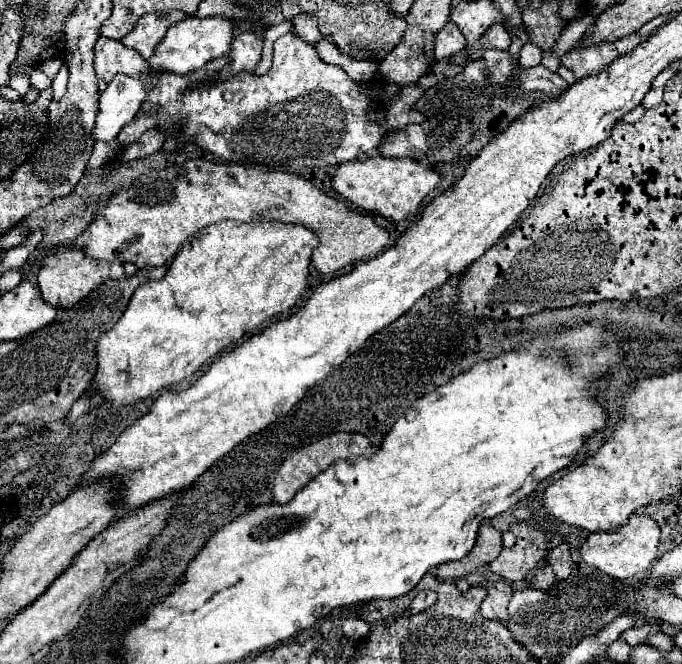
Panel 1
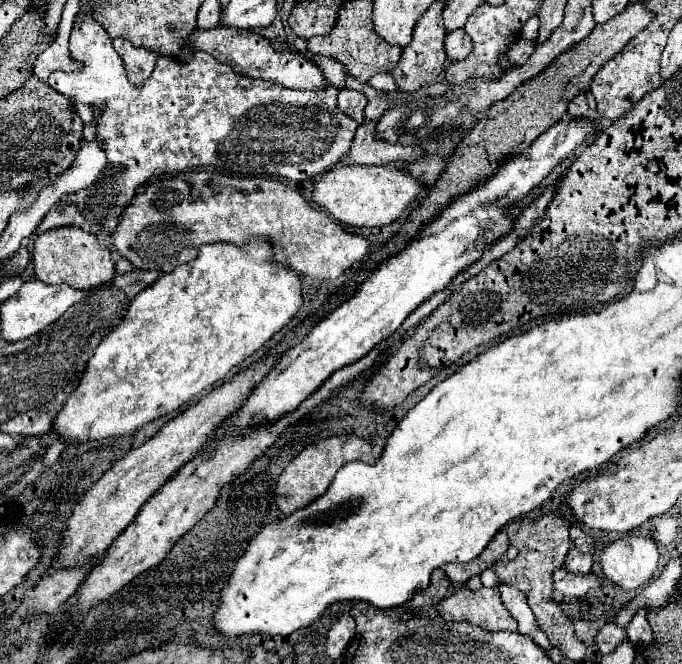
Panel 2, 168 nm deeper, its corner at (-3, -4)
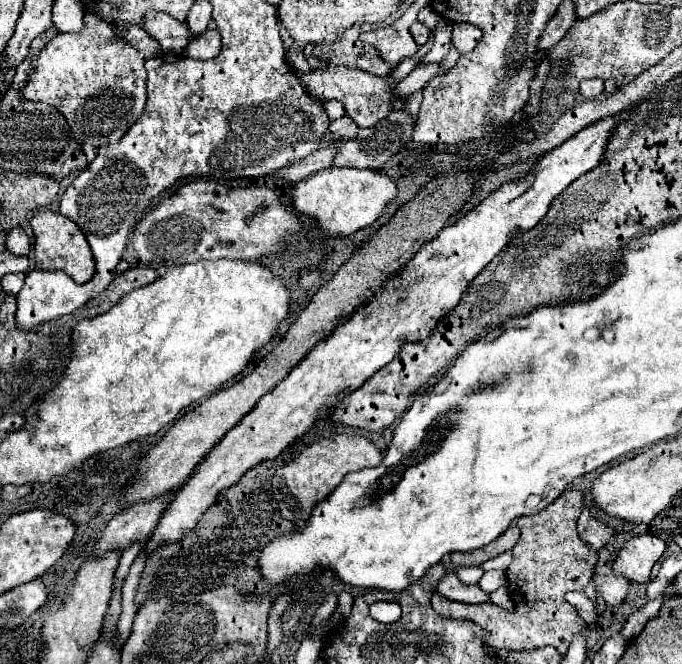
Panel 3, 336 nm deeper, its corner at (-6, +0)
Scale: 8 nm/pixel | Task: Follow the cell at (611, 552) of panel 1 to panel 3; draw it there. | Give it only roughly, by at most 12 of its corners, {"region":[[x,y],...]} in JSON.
{"region":[[652,534],[630,538],[614,572],[630,582],[650,582],[666,544]]}

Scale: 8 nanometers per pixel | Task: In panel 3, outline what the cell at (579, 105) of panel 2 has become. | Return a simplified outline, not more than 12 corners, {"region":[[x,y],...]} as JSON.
{"region":[[602,80],[580,82],[580,96],[594,100],[604,90]]}

